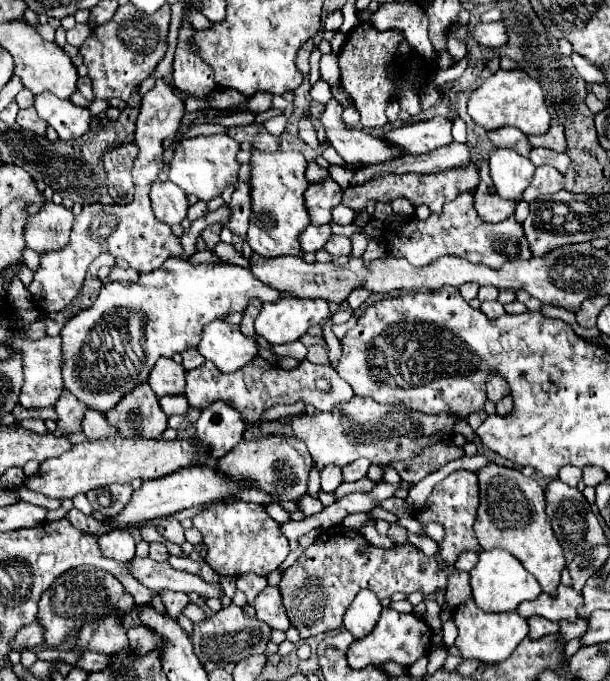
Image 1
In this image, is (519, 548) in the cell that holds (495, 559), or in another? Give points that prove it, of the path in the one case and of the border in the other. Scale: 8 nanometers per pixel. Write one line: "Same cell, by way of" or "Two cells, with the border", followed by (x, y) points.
Two cells, with the border (481, 550), (488, 551), (494, 548), (501, 548), (506, 552), (510, 552), (532, 576), (536, 577), (542, 592)

